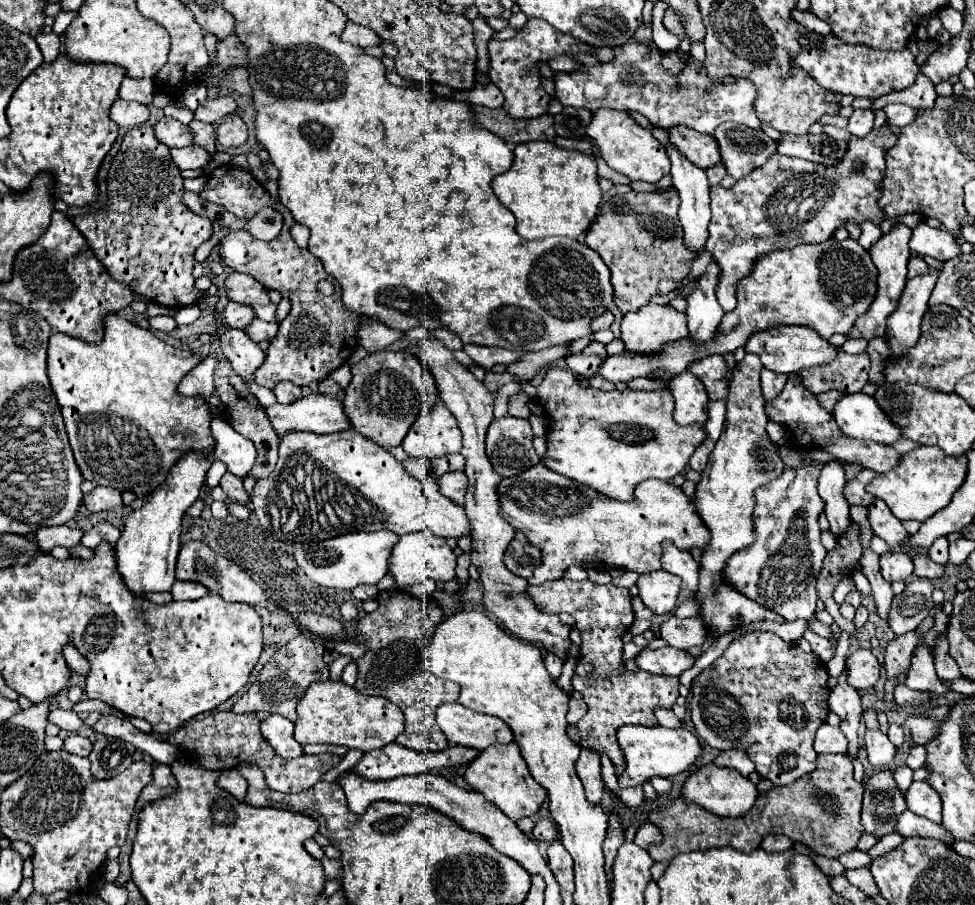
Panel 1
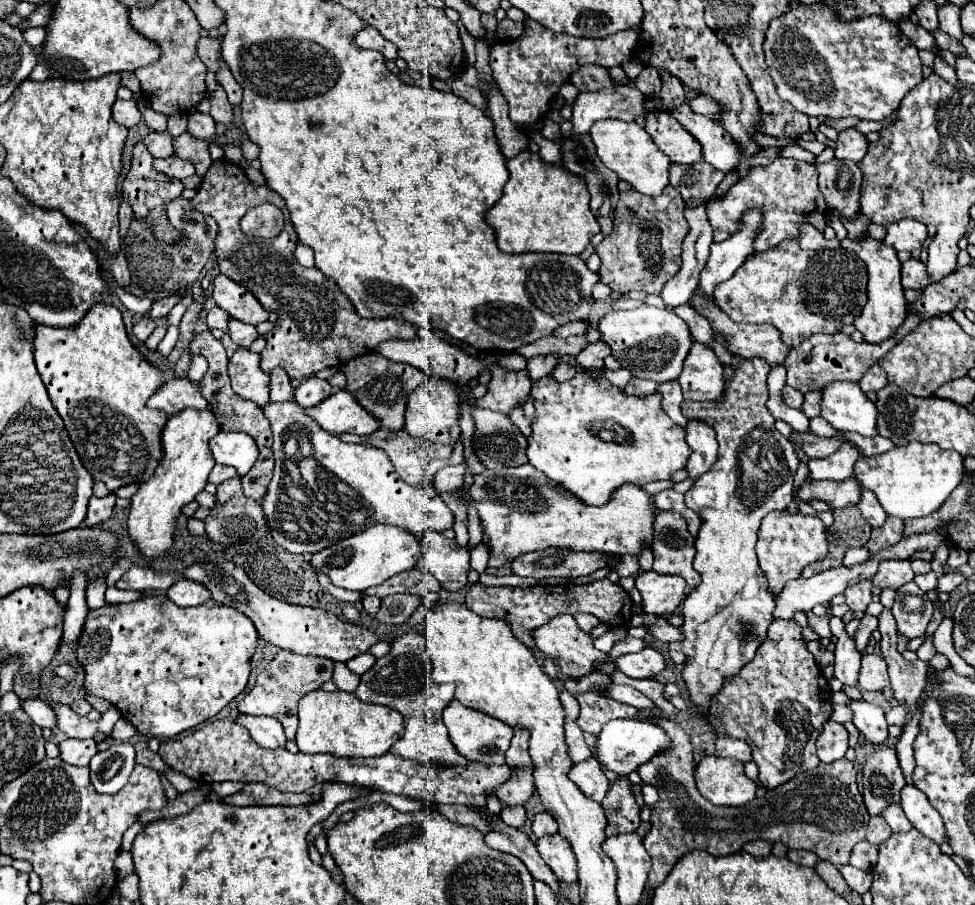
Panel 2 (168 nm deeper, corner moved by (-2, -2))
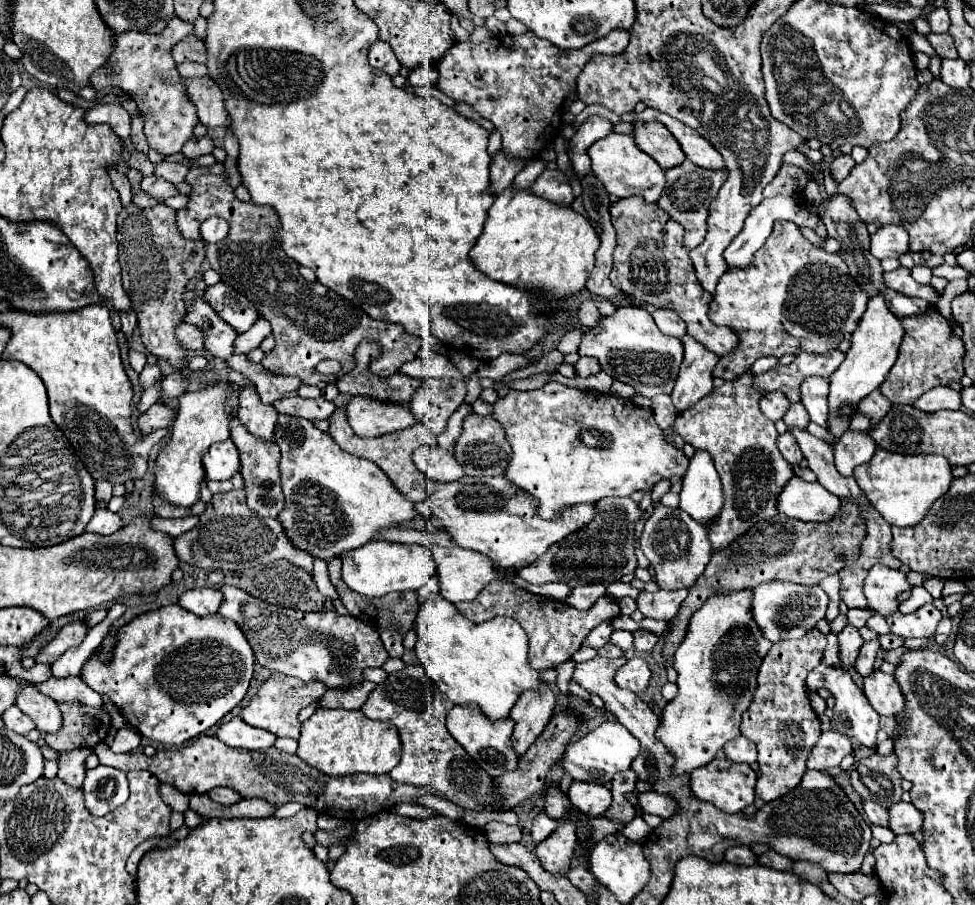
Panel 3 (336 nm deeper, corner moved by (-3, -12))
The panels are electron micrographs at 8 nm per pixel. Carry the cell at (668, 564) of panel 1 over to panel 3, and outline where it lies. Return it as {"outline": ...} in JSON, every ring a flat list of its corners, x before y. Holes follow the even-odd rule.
{"outline":[[659,504,653,516,645,522,645,530,639,542,643,554,655,570,655,582,663,590,691,588,695,580,703,574,711,558,711,542,707,538,705,526,699,526,699,522,695,522,681,508,667,508]]}

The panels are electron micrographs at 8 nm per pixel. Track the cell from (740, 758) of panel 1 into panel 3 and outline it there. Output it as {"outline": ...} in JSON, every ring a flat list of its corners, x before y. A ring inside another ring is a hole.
{"outline":[[739,736,739,738,731,740,731,742,727,742,723,752,725,752,725,758,731,760,731,762,743,762,743,764,757,762,757,748,745,736]]}

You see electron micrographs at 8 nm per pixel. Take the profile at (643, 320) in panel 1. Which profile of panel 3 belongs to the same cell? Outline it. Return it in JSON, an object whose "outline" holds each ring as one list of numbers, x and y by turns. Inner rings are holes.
{"outline":[[623,306,617,308,613,316,603,316,599,324,581,338,579,356,597,358,609,376,633,386,645,398,653,398,655,394,673,392,683,362,683,342,663,334,647,310]]}

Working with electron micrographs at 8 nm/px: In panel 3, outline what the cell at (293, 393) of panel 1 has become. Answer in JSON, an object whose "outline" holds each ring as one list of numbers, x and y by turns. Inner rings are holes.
{"outline":[[233,354,227,364,241,372,259,392,261,402,263,404,273,404,279,398,285,398,287,394,291,394,293,390,299,388,299,378,295,376,281,376,281,374,271,374,269,370,265,370,261,364,253,364,245,358,245,354]]}

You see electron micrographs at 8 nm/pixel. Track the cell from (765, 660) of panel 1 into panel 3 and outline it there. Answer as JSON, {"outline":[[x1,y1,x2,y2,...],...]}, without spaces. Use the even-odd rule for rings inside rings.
{"outline":[[813,628,799,640,783,640,773,644,759,666,757,688,749,710,743,714,741,734,757,744,759,780,755,790,765,802,781,798,801,782,807,770,807,754,811,754,821,736,821,722,811,708,805,678,811,668,819,666,825,644,827,638]]}

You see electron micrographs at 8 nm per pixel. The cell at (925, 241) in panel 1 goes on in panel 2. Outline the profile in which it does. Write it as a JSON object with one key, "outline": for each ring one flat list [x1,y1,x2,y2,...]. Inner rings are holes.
{"outline":[[898,220,894,224,886,226,886,238,882,244,892,246,894,250,916,250,922,248,922,242,926,240,926,226,918,224,914,220]]}

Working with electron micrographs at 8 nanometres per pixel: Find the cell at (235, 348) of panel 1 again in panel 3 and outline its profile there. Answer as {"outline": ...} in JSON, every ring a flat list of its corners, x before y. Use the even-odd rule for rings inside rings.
{"outline":[[239,386,239,408,237,418,247,430,259,438,273,440,273,428,277,422,277,410,259,400,259,394,253,386]]}

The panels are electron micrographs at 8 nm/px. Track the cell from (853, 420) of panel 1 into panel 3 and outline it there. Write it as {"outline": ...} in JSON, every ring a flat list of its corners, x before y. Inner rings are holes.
{"outline":[[811,376,801,384,801,402,805,404,811,422,829,428,829,380]]}

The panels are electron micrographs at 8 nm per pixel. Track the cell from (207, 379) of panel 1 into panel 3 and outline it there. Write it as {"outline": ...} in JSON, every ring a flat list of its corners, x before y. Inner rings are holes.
{"outline":[[157,402,145,414,139,416,137,424,139,424,139,430,143,434,147,434,147,432,157,430,157,428,169,428,169,422,173,422,173,418,175,418,173,408,169,404]]}

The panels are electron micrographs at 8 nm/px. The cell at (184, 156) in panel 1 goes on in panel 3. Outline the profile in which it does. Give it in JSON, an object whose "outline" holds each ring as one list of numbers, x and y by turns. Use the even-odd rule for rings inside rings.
{"outline":[[147,176,147,178,143,178,143,180,141,180,141,188,143,188,149,196,153,196,153,198,161,198,161,200,179,194,179,190,177,190,175,184,171,184,171,182,163,182,163,180,155,178,155,176]]}

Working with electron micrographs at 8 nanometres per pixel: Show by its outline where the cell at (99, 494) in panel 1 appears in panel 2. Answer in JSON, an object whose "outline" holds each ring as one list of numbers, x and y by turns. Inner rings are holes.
{"outline":[[108,494,106,498,94,498,92,496,90,504,88,504,88,514,84,518,84,524,86,526,98,526,104,520,108,520,110,514,112,514,114,502,116,502,116,494]]}

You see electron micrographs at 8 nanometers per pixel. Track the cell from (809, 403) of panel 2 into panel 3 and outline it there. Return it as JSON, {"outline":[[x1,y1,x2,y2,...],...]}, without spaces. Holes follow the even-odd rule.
{"outline":[[801,402,791,404,791,408,787,410,787,414,783,416,783,422,791,428,791,426,799,426,799,428,807,428,809,424,809,414,805,410,805,406]]}

